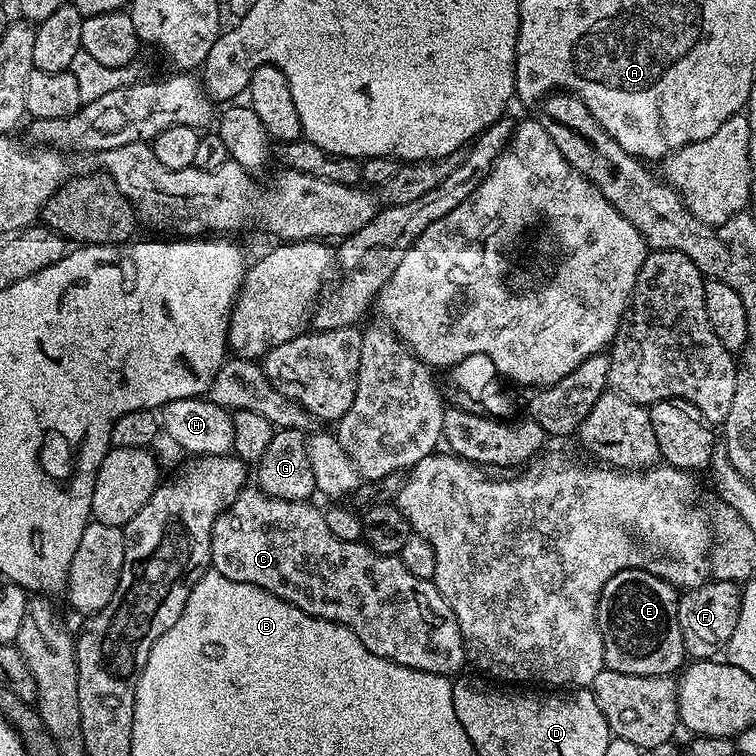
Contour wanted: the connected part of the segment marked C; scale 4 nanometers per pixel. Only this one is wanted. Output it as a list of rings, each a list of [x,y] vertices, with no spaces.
[[[255,486],[244,487],[238,498],[234,498],[234,502],[230,502],[230,506],[218,514],[212,527],[212,568],[234,582],[265,588],[270,594],[306,614],[346,626],[369,656],[377,656],[389,664],[401,664],[419,672],[455,677],[463,669],[460,667],[466,664],[464,639],[458,618],[454,618],[454,610],[450,610],[435,583],[426,578],[414,578],[399,556],[377,556],[373,548],[360,540],[342,542],[342,538],[334,538],[326,527],[323,511],[314,505],[303,500],[265,496]]]

